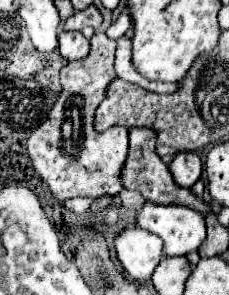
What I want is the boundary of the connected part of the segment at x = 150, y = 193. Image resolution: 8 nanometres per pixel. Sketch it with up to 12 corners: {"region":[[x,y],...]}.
{"region":[[129,128],[121,170],[127,190],[155,204],[209,212],[173,182],[155,152],[155,132]]}

